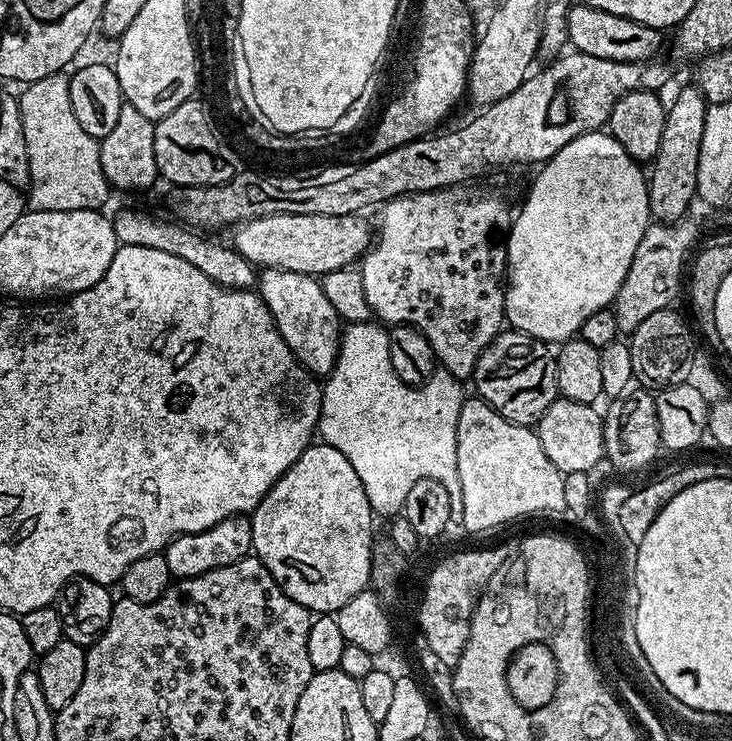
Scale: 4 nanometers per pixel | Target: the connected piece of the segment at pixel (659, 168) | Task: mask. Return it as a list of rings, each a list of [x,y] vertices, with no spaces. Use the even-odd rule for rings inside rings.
[[[689,84],[676,96],[665,113],[662,142],[651,163],[648,181],[649,217],[657,223],[672,223],[683,219],[697,190],[698,153],[705,125],[707,101],[695,85]],[[652,168],[652,172],[651,172]]]

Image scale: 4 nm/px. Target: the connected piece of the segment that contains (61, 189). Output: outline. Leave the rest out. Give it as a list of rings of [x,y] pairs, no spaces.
[[[57,74],[29,83],[24,93],[19,93],[22,127],[25,130],[26,150],[29,151],[29,178],[31,185],[26,192],[26,204],[34,212],[69,212],[70,210],[103,209],[108,200],[110,185],[102,174],[100,145],[74,118],[70,106],[68,76]]]

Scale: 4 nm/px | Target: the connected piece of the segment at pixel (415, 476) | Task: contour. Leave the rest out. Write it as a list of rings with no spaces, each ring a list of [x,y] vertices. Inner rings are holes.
[[[376,322],[371,323],[352,324],[349,328],[347,325],[343,329],[336,365],[332,373],[323,381],[322,391],[320,393],[319,439],[325,444],[334,446],[334,450],[342,450],[342,454],[346,457],[346,462],[350,462],[350,466],[354,466],[354,474],[358,474],[358,478],[362,478],[362,490],[366,490],[366,498],[370,502],[373,513],[377,517],[392,516],[395,512],[396,515],[403,513],[406,494],[410,494],[410,490],[414,490],[414,486],[418,486],[418,482],[422,482],[423,480],[433,480],[442,486],[446,486],[446,494],[450,494],[450,502],[454,506],[459,506],[462,502],[462,486],[458,478],[456,439],[458,438],[458,414],[462,414],[462,406],[466,399],[466,393],[464,393],[465,385],[457,380],[455,376],[451,376],[449,372],[443,370],[436,371],[420,388],[415,388],[406,382],[402,382],[402,378],[398,378],[398,374],[394,374],[394,365],[390,363],[388,328]]]

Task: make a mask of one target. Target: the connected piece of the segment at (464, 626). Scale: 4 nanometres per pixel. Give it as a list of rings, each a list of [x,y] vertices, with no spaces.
[[[500,544],[497,548],[468,548],[433,566],[420,596],[420,632],[424,635],[423,643],[443,662],[455,666],[460,660],[470,634],[476,603],[480,601],[490,578],[503,572],[509,560],[510,548],[508,552],[507,546]]]

